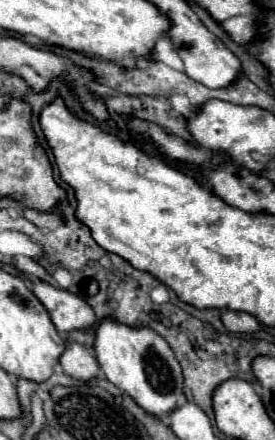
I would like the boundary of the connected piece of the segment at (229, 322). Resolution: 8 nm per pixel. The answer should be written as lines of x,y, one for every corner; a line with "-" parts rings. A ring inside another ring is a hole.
229,308
221,310
221,322
231,332
255,332
259,328
259,320
255,316

